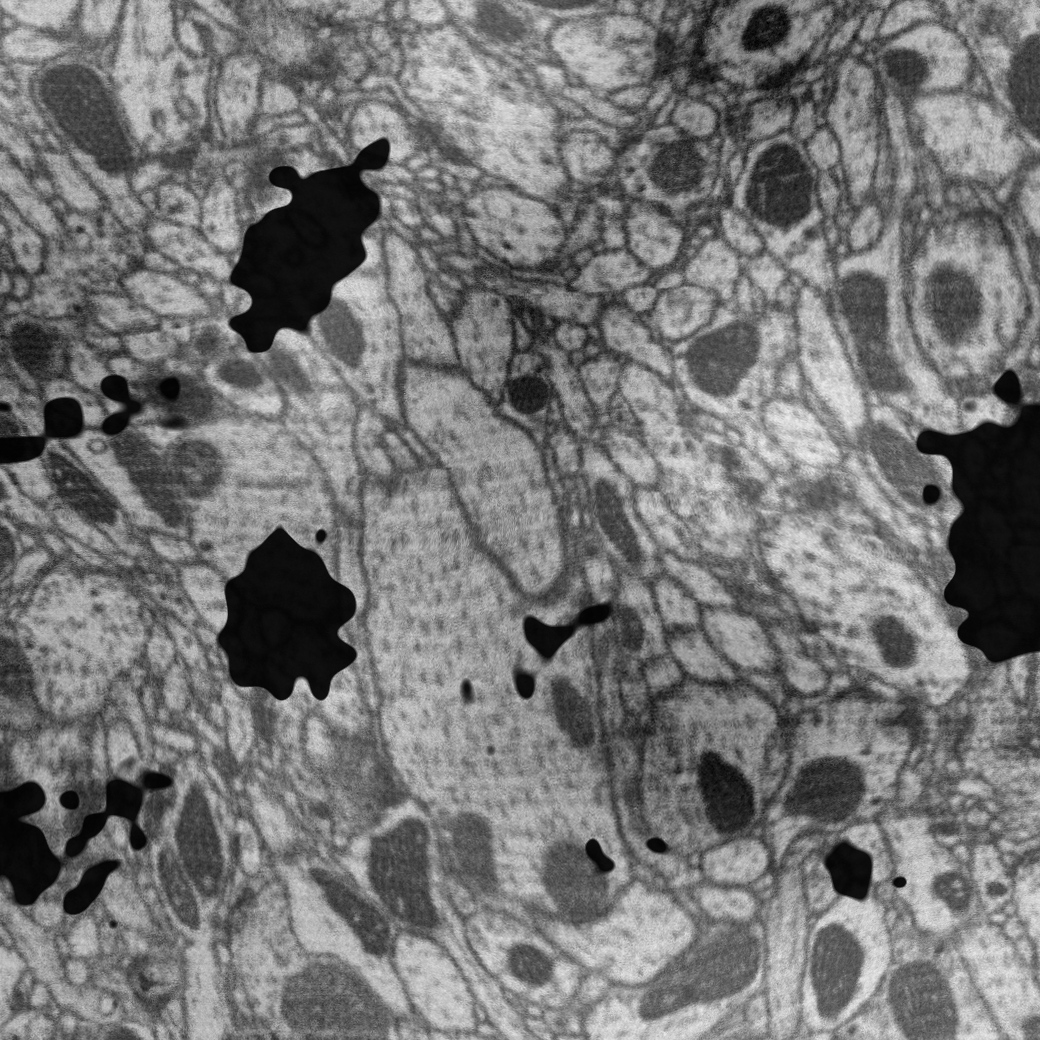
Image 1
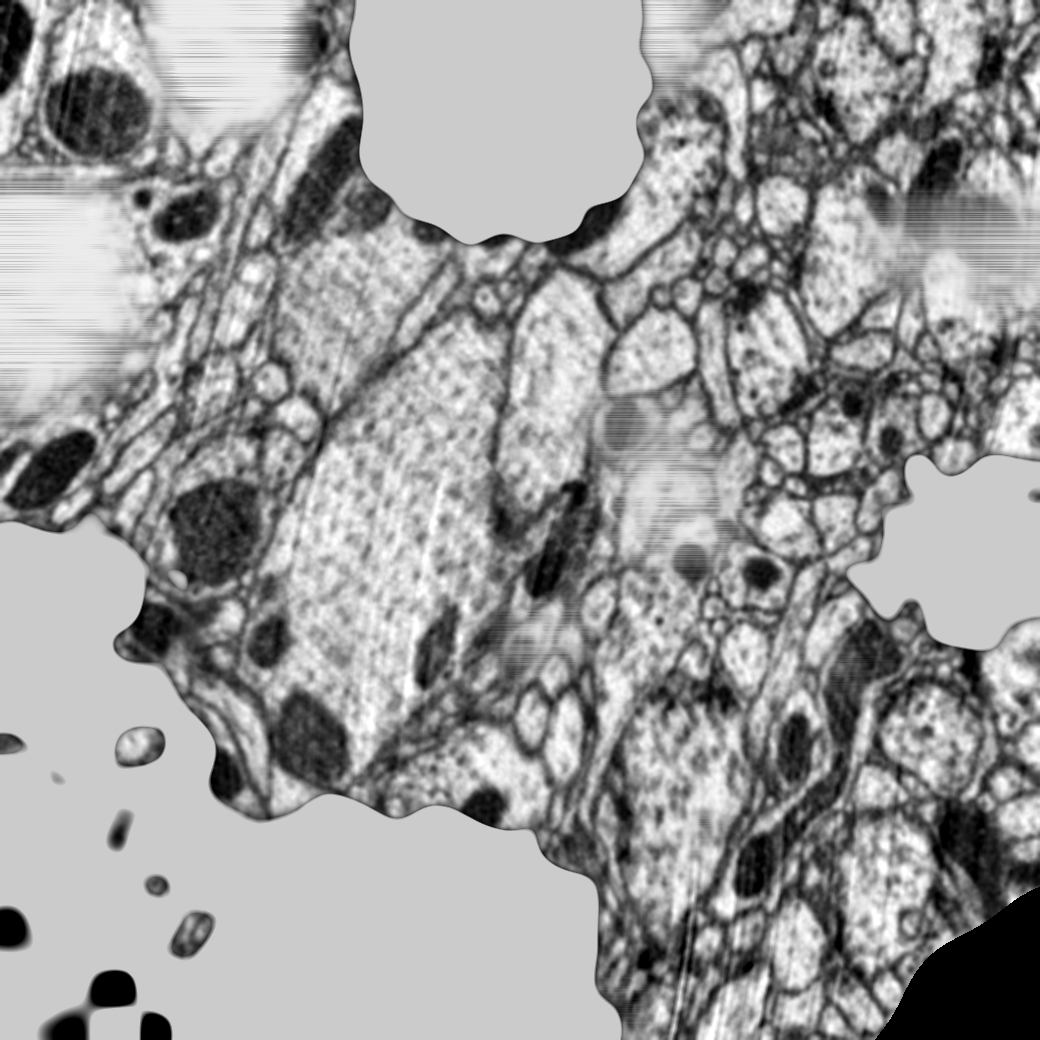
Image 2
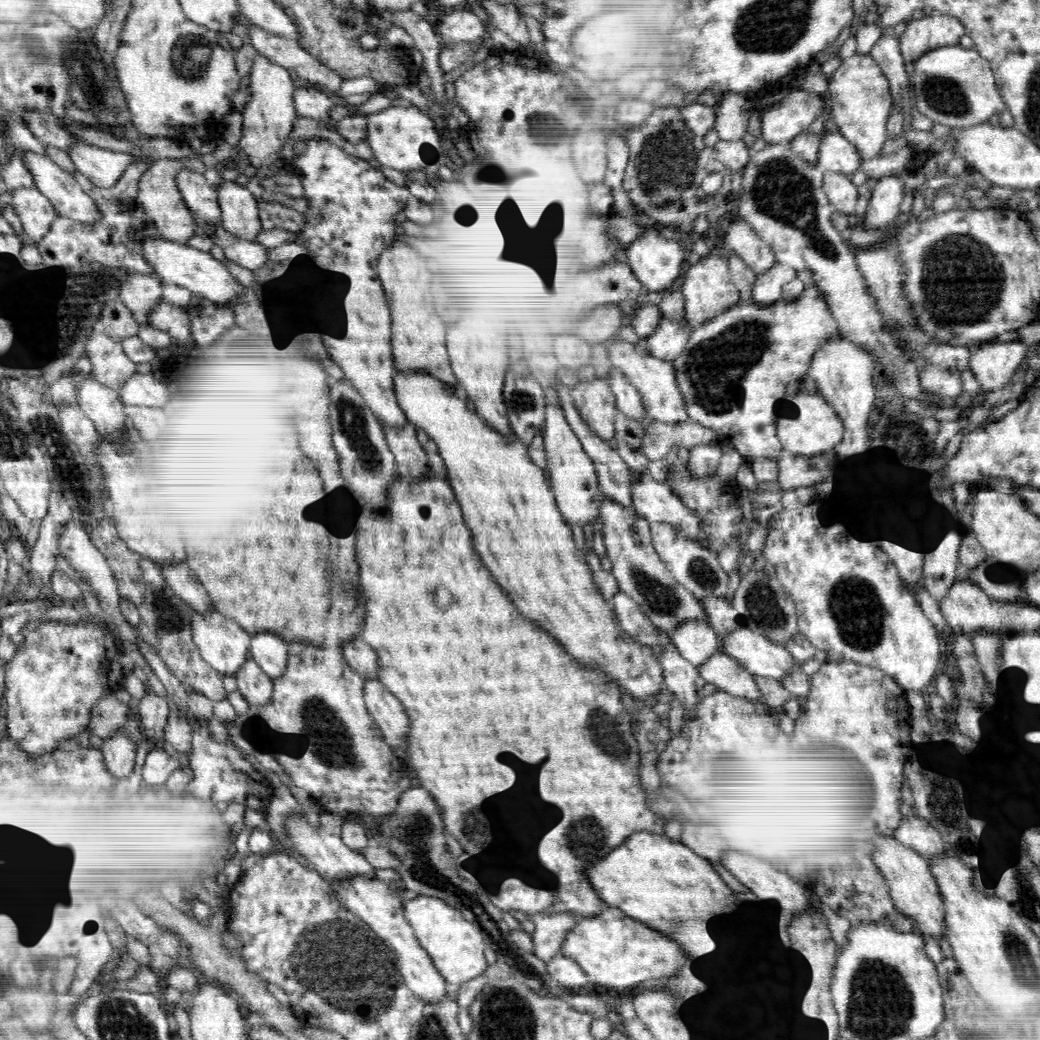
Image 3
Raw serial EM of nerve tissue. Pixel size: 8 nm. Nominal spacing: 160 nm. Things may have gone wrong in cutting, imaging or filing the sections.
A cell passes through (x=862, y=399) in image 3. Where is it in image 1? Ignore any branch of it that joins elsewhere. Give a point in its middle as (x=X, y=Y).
(x=822, y=353)

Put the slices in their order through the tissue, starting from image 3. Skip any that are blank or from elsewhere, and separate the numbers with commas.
3, 1, 2

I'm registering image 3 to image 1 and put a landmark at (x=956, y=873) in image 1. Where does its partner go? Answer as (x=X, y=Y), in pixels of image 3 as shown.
(x=996, y=909)

